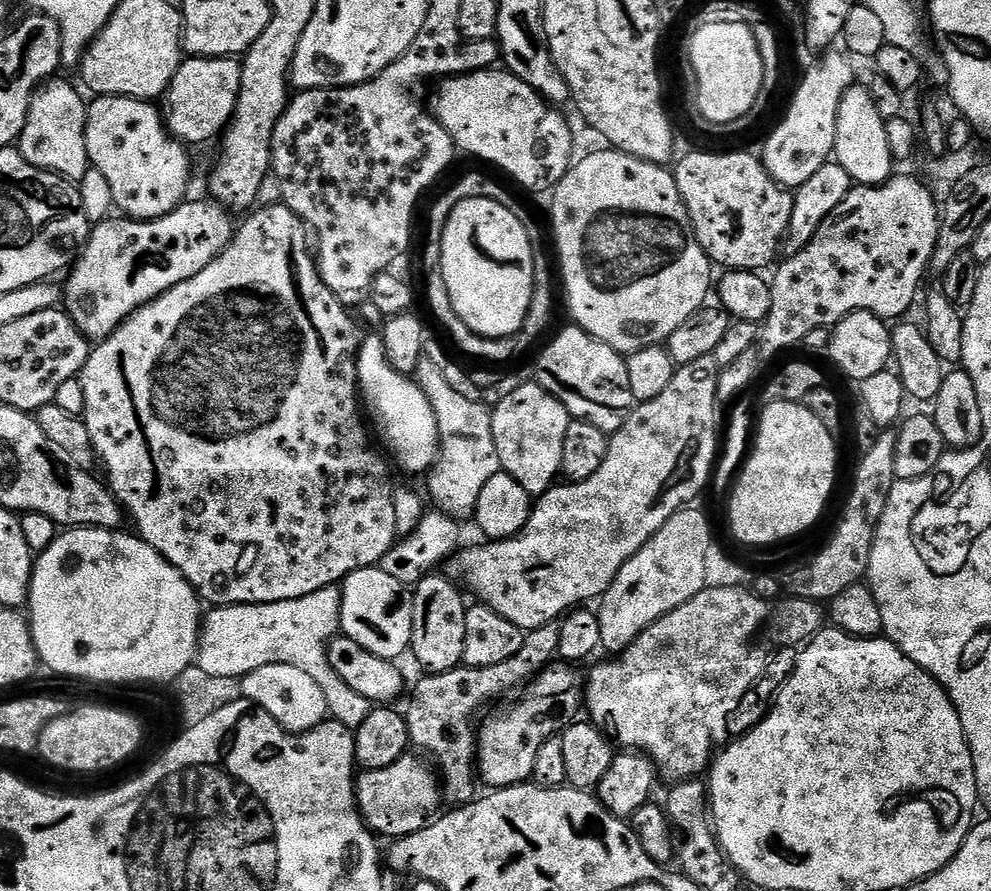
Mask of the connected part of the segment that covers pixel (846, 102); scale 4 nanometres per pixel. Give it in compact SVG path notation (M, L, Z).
M860 82L853 83L846 94L842 94L842 102L838 106L834 160L860 186L884 184L894 175L890 146L886 146L886 122L882 114L878 114L878 106L874 106L871 91L865 85L863 88Z

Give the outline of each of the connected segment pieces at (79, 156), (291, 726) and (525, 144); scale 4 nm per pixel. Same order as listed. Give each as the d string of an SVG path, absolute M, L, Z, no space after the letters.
M53 78L40 85L32 96L28 117L18 141L18 150L35 168L78 182L88 169L86 118L88 104L66 81Z
M258 666L258 670L242 677L238 687L243 699L266 710L266 714L270 714L270 718L274 718L274 722L283 726L286 732L308 732L328 716L326 694L322 694L314 678L308 677L295 666Z
M485 70L482 72L470 72L462 76L453 76L445 79L444 84L440 88L440 92L436 92L432 96L432 104L430 103L430 111L436 117L437 122L448 132L448 137L452 139L453 145L461 153L469 152L472 156L477 156L480 160L485 160L488 164L493 164L496 168L501 168L508 176L513 176L518 183L524 188L548 188L559 184L560 179L568 173L569 168L574 163L574 155L572 156L572 128L564 121L563 111L557 110L553 105L549 104L543 96L539 96L533 88L526 86L526 82L522 82L517 76L512 75L507 70Z

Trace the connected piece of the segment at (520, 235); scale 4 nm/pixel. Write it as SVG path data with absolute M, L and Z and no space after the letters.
M471 196L452 208L450 218L445 222L439 236L440 273L458 318L462 318L462 322L466 322L466 326L470 326L470 330L477 332L481 338L497 340L515 334L524 324L530 310L532 287L536 281L534 258L537 253L532 249L533 237L526 226L522 226L522 222L518 222L518 218L514 218L514 214L506 210L506 206L490 198Z

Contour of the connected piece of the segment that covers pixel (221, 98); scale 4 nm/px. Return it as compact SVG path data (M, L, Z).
M197 56L181 63L166 93L168 105L163 105L162 108L166 127L177 140L193 146L192 144L204 144L207 140L215 141L223 133L236 112L240 93L240 65L239 59L226 56Z

